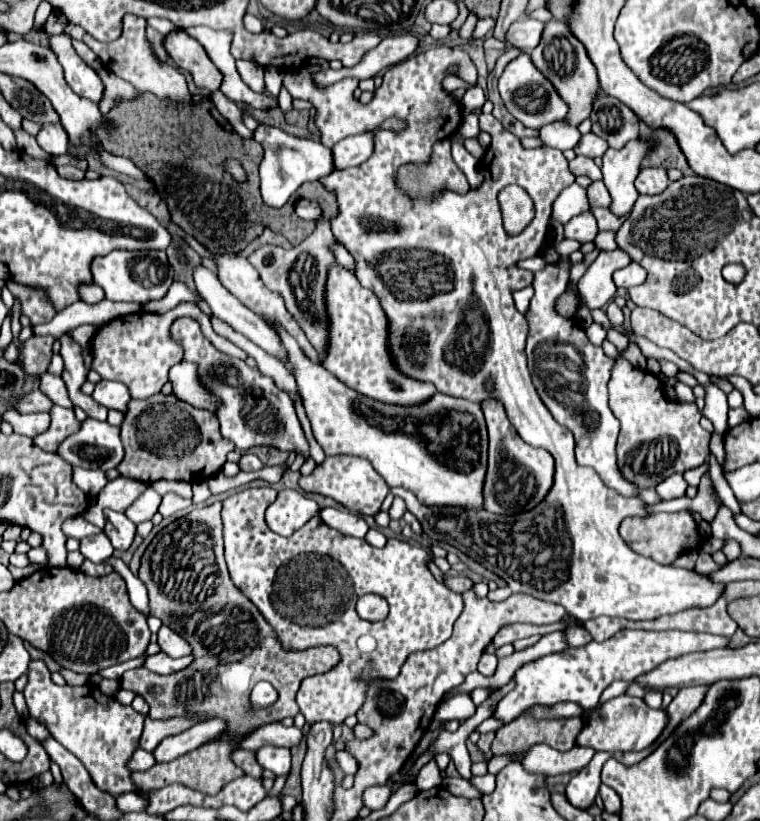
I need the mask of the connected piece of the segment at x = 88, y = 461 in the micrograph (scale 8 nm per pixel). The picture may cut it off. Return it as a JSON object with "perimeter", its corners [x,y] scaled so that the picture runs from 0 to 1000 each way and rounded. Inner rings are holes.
{"perimeter":[[[124,509],[108,514],[108,521],[89,531],[76,551],[95,568],[132,570],[137,575],[153,570],[163,558],[155,521]]]}

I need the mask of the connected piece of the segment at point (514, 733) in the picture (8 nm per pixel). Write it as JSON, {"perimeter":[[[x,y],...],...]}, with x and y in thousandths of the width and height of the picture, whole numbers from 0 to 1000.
{"perimeter":[[[684,872],[682,877],[661,884],[647,904],[647,918],[676,918],[687,926],[703,906],[721,906],[732,914],[750,914],[766,887],[766,875],[732,875],[705,877],[703,872]]]}

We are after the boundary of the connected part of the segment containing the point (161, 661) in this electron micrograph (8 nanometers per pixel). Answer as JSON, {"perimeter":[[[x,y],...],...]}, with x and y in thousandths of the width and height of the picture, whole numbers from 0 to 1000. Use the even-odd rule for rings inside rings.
{"perimeter":[[[208,794],[203,799],[195,799],[192,814],[205,819],[205,821],[226,821],[237,819],[239,814],[247,814],[253,809],[253,799],[239,799],[239,801],[224,801],[216,794]]]}

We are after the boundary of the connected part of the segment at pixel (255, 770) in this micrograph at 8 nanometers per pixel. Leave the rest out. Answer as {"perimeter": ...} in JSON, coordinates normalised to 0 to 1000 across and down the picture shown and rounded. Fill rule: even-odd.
{"perimeter":[[[308,914],[305,916],[305,928],[321,938],[321,943],[332,948],[345,948],[345,935],[334,923],[334,916],[329,914]]]}

